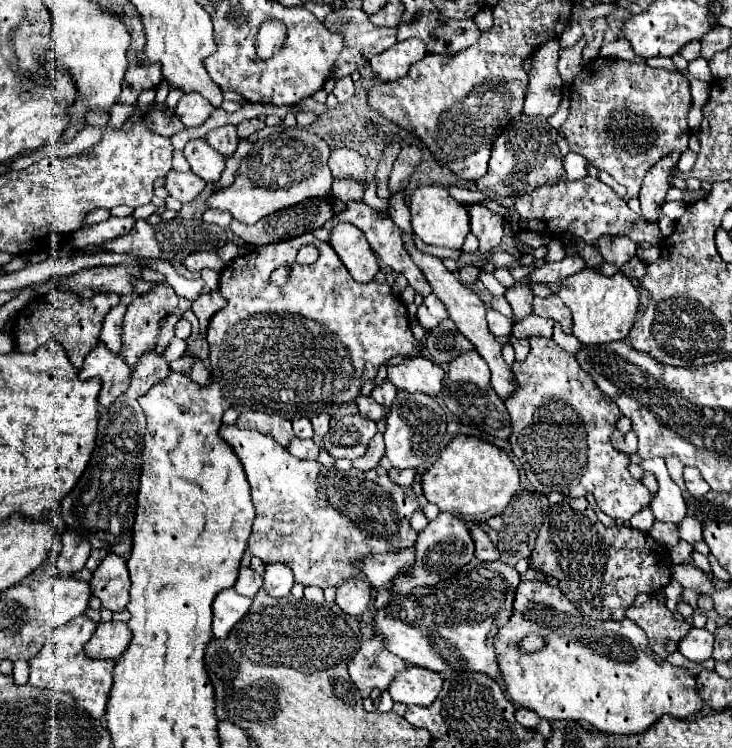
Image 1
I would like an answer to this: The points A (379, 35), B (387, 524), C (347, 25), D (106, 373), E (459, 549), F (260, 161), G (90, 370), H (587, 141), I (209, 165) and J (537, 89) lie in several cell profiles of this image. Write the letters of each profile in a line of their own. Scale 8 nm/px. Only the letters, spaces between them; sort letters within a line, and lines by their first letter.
A C
B
D G
E
F
H
I
J

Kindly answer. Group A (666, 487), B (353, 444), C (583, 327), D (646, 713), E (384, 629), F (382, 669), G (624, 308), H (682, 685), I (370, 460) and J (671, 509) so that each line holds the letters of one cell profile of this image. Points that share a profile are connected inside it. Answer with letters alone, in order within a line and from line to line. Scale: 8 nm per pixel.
A J
B
C G
D H
E
F
I

